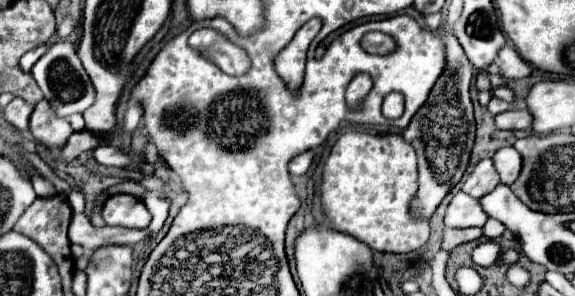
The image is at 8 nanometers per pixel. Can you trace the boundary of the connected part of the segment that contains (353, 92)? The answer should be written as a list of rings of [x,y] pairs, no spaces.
[[[363,72],[355,74],[353,80],[351,80],[349,86],[347,86],[347,94],[349,94],[347,104],[349,104],[351,108],[357,108],[357,106],[361,104],[361,100],[367,96],[367,92],[371,90],[371,86],[373,86],[373,82],[371,82],[369,74],[363,74]]]

